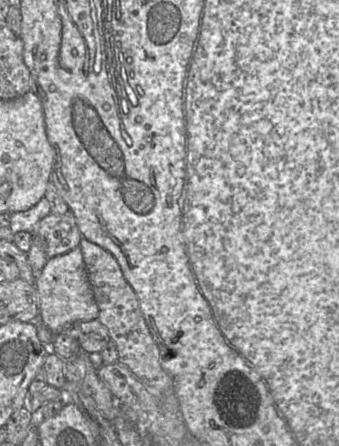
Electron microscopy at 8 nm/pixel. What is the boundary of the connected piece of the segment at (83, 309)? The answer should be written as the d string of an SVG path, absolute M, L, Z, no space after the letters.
M80 246L48 258L43 269L36 275L35 287L38 292L40 319L53 334L59 334L66 325L73 322L85 322L98 318L98 306Z

